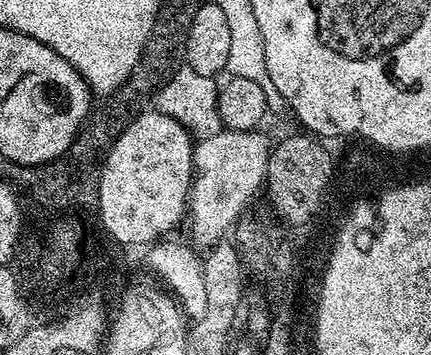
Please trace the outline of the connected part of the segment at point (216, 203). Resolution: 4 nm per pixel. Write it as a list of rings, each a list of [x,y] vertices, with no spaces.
[[[222,130],[212,137],[200,139],[194,145],[195,171],[191,182],[191,195],[187,198],[189,224],[191,220],[191,236],[196,245],[210,246],[220,243],[227,231],[234,229],[240,223],[243,211],[251,204],[255,195],[260,195],[267,179],[267,159],[271,153],[272,145],[262,136],[262,131],[233,132]]]

